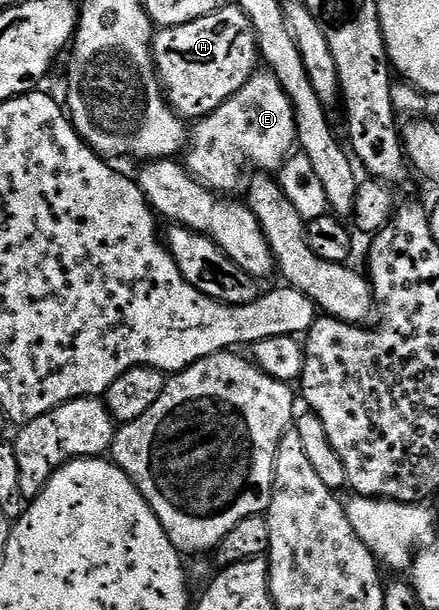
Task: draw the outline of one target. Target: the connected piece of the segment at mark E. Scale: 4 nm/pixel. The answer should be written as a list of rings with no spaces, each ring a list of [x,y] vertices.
[[[257,72],[221,108],[190,127],[185,167],[208,190],[231,196],[239,185],[244,185],[243,169],[247,165],[256,166],[254,169],[259,172],[278,172],[292,157],[298,140],[295,109],[289,96],[285,96],[285,88],[281,88],[277,76]]]

